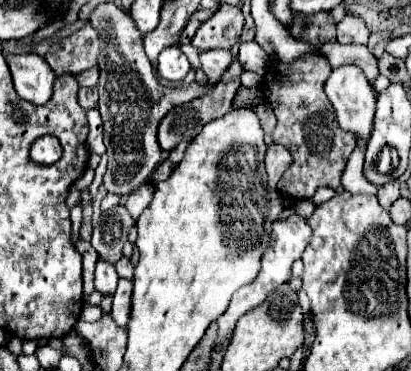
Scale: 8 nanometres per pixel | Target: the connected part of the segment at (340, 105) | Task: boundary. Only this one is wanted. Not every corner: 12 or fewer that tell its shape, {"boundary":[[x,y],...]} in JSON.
{"boundary":[[355,64],[333,68],[325,92],[343,130],[369,138],[375,92]]}

